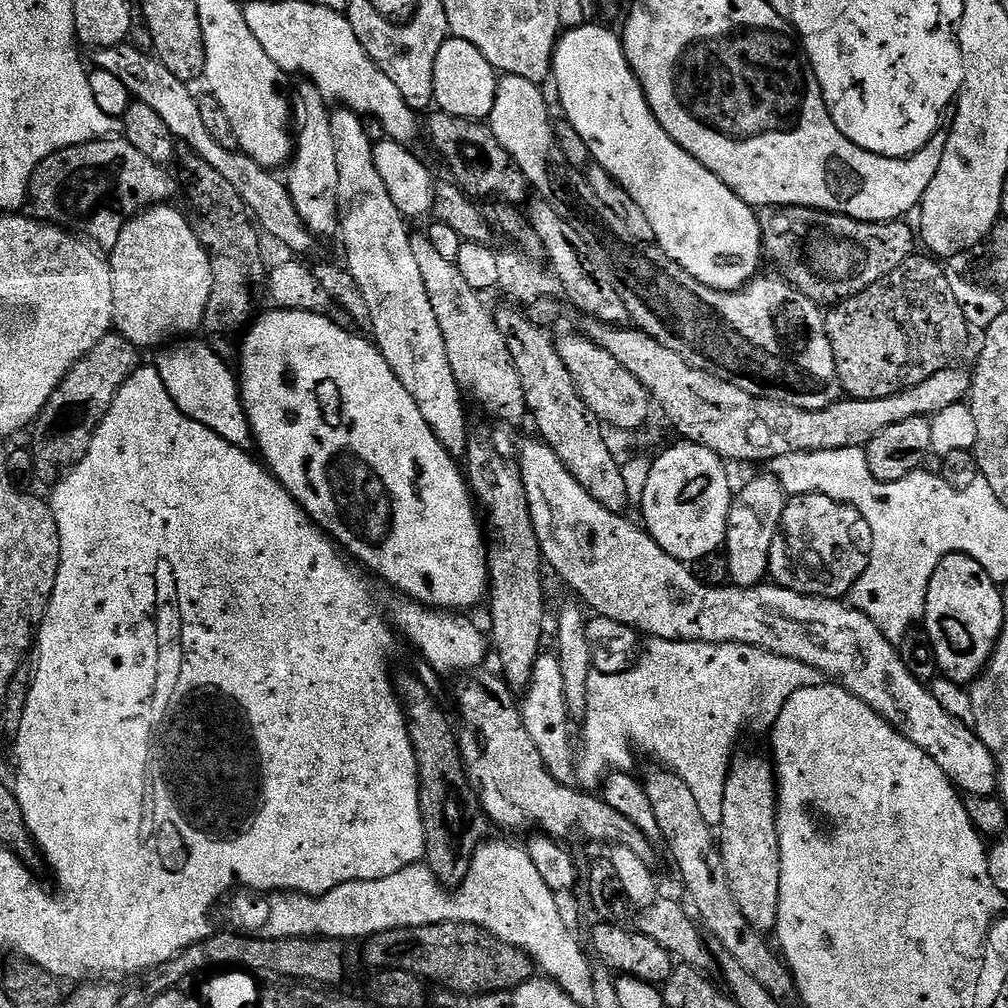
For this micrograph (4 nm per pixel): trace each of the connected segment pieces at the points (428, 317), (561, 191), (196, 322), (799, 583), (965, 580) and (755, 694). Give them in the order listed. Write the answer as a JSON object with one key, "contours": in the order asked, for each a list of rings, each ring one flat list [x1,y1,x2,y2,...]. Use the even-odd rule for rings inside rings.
{"contours":[[[340,106,332,112,332,121,330,122,330,130,334,134,334,154,338,154,338,194,340,195,340,212,342,213,342,236,344,232,344,248,348,251,348,261,346,267,351,276,358,282,358,286,362,290,362,295,366,297,366,303,370,305,370,316,372,318,371,333,374,335,374,343,380,352,386,358,386,362,390,366,390,370,398,378,398,382,402,382,402,386,406,386,406,390,410,390,410,398,414,398,414,402,418,402,418,410,422,410,422,418,426,418,426,422,430,426,430,430,434,430,434,434,442,442,442,446,454,458,460,458,467,453,470,443,468,437,468,416,464,413,464,400,460,397,462,393,462,385,456,380,456,375,450,364,450,358,446,352,446,342,442,338,442,326,438,326,438,318,434,316,434,306,430,306,430,294,426,290,426,282,422,282,422,270,418,266,418,258,414,258,414,250,412,249,413,233,408,232,409,221,398,210,398,206,394,206,394,198,390,198,390,190,386,190,386,182,382,182,382,174,378,174,378,166,374,164,374,140,368,137,368,132,364,129,365,121,360,113,352,111,347,106]],[[501,75,496,81,494,110,490,117,492,133,494,138,498,138,498,142,502,142,502,150,506,150,506,154,512,156,514,162,518,162,522,174,534,189,535,195,545,200,550,206,554,206,554,210,558,210,558,214,562,214,562,218,566,218,566,222,570,222,574,226,574,230,578,230,578,234,582,234,582,238,586,238,586,246,590,246,594,258,600,262,602,270,606,270,606,275,610,278,610,282,614,282,614,290,618,290,622,302,626,302,626,310,628,311,631,323,650,338,662,342,662,346,666,346,666,350,674,350,674,354,686,358,686,362,690,366,694,366,698,370,706,370,726,382,734,382,734,386,738,386,738,390,746,390,746,394,751,396,770,398,783,404,798,406,802,410,822,410,826,406,839,402,842,398,842,389,840,387,840,379,838,379,836,363,834,362,834,350,830,346,830,338,828,337,828,321,821,305,816,304,810,298,806,298,806,294,802,294,797,288,793,288,783,278,775,278,776,280,760,280,761,278,756,278,738,289,737,292,714,290,710,286,698,282,690,274,686,274,686,270,682,270,682,266,678,266,678,262,671,260,656,243,634,238,634,234,630,234,628,227,616,217,614,210,610,210,610,206,606,206,606,202,602,202,602,198,598,198,598,194,594,194,587,175,566,160,566,154,561,146,559,146,558,138,556,137,556,124,554,119,552,120,551,114,548,113,548,100,544,97,542,89,543,87,540,84,530,82,521,76]],[[157,206,149,208,129,219,125,223,124,229,118,234,118,242,110,249,110,263,112,265,112,285,114,286,114,328,119,335,126,337,131,344,136,345,141,350,157,346,167,345,169,342,175,341,177,338,187,337,189,334,201,327,206,314,206,306,210,302,210,290,212,289,212,271,210,270,210,258,208,257,208,249,202,246,202,242,198,242,198,238,192,229,192,221,187,215,184,216,176,208,168,208,172,206]],[[820,492,802,494,785,503,780,529,770,546,768,576,803,596,838,600,851,593,871,553,872,531,856,507]],[[951,552,946,558,942,558,942,562,938,562,938,570,934,570,934,578,930,578,926,594,922,627,928,633,936,655,936,667,942,673,943,679,968,686,988,665,992,651,1000,640,1002,626,1006,622,1004,596,1000,592,1003,592,1001,585,996,584,988,571,964,552]],[[652,638,643,645,642,652,643,655,639,657,638,663,629,668,627,672,602,674,593,671,592,677,588,679,588,710,582,717,582,723,584,723,584,752,592,760,585,762,584,776,588,780,594,779,596,776,595,768,600,771,600,774,607,773,609,769,627,769,629,767,628,743,633,740,642,751,649,752,656,760,661,760,664,763,661,765,667,771,675,772,678,778,682,778,682,782,686,782,686,786,690,786,690,794,694,794,694,799,698,802,698,810,702,810,702,818,706,818,708,824,718,826,722,822,722,800,726,794,726,778,729,768,732,767,732,758,737,751,736,743,739,742,740,735,747,728,753,728,756,732,762,731,763,728,764,731,771,729,772,724,778,718,778,714,782,714,782,706,786,706,790,697,798,690,813,688,825,683,826,677,824,673,818,672,814,666,806,666,797,660,782,658,764,648,755,648,749,644,711,644,697,640,657,640]]]}

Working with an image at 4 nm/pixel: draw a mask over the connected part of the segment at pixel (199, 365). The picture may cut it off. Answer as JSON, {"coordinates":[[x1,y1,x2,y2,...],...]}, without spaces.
{"coordinates":[[196,338,178,340,163,347,154,360,167,393,188,417,214,430,236,447,249,447,252,442,251,428,241,402,237,375,205,341,192,339]]}

